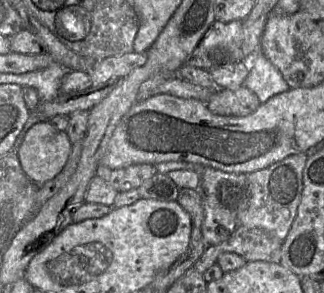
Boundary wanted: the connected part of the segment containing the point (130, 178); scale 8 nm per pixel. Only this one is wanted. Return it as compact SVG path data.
M149 163L133 164L118 169L111 169L98 164L95 175L109 182L120 192L138 188L144 180L153 176L156 172L156 166Z

